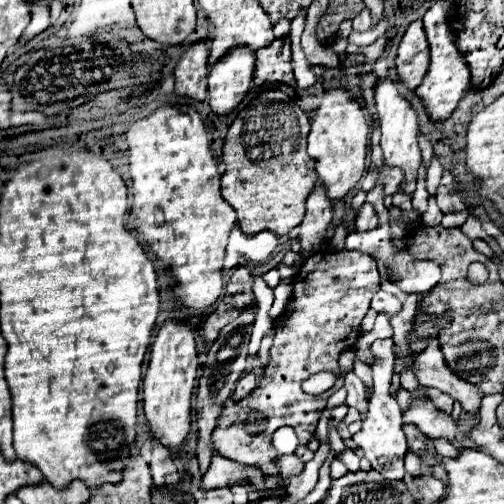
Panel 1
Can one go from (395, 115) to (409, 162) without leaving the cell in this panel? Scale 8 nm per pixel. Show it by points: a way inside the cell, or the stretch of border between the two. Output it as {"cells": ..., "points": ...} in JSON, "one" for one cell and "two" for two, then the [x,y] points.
{"cells":"one","points":[[404,151]]}

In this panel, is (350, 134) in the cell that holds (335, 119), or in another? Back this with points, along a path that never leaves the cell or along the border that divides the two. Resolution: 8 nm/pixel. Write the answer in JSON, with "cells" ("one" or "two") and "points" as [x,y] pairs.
{"cells":"one","points":[[339,128]]}

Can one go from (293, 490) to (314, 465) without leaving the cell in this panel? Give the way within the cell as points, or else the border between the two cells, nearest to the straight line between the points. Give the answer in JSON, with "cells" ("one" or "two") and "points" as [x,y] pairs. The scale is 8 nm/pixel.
{"cells":"one","points":[[308,481]]}

